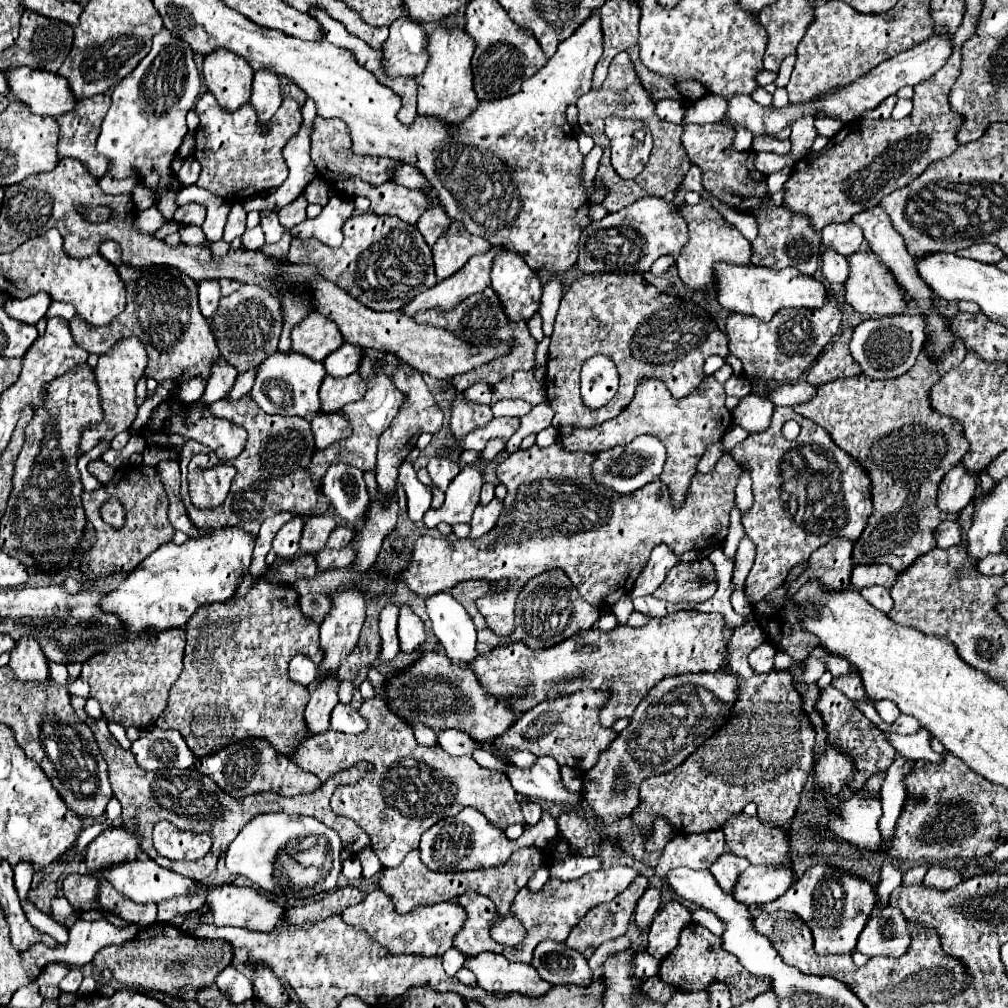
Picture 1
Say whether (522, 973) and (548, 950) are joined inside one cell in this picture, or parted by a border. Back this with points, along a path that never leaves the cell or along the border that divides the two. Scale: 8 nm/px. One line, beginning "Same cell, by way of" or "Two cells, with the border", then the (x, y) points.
Two cells, with the border (531, 964), (536, 969), (536, 972), (538, 972), (538, 974), (544, 980), (546, 980), (546, 982), (550, 982), (550, 984), (553, 985)

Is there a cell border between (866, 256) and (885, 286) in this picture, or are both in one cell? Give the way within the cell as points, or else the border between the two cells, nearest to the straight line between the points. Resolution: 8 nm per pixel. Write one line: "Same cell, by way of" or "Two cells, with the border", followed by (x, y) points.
Same cell, by way of (874, 273)

